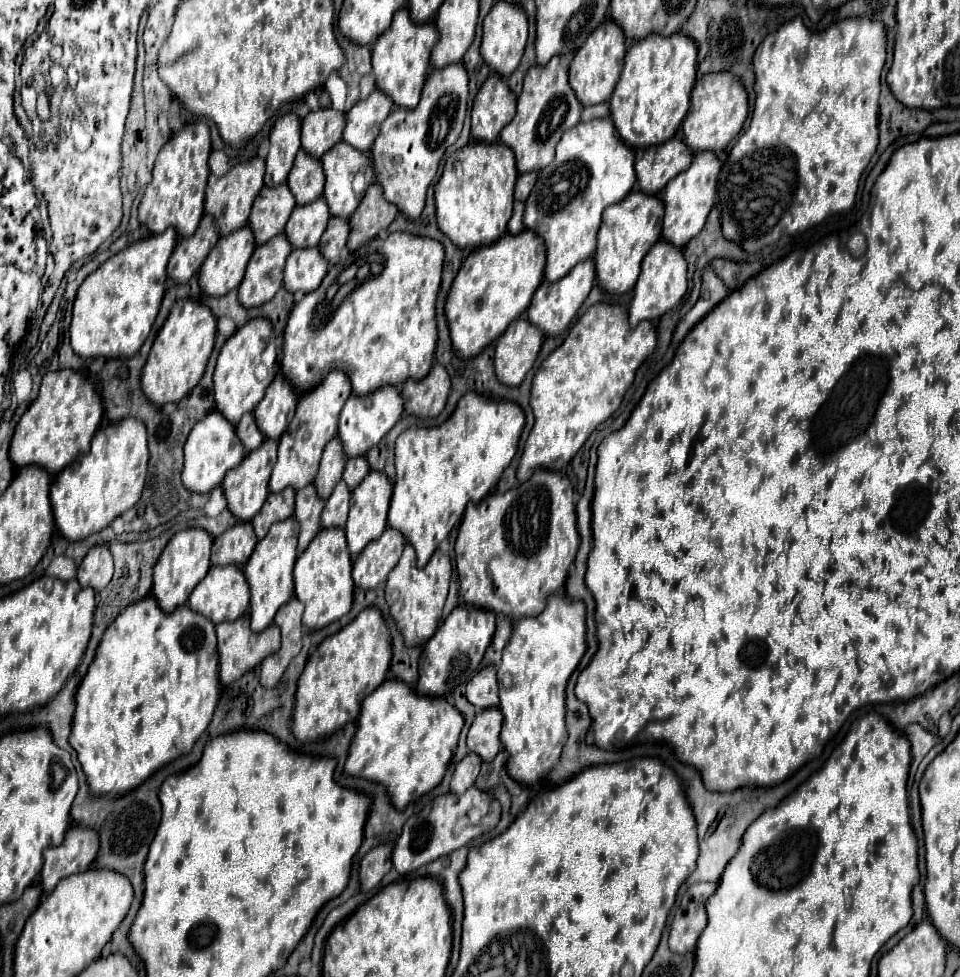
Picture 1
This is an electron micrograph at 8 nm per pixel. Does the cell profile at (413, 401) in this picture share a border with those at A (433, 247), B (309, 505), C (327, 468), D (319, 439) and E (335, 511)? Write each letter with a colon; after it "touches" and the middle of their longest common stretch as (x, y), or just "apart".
A: touches (418, 378)
B: apart
C: apart
D: apart
E: apart

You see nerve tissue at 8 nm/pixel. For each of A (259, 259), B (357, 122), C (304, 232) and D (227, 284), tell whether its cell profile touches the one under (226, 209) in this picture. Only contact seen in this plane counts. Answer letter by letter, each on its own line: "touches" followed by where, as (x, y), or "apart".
A: apart
B: apart
C: apart
D: touches (234, 230)

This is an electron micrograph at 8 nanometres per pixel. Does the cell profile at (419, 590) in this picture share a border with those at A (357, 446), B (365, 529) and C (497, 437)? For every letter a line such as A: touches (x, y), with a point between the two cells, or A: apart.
A: apart
B: apart
C: touches (415, 555)

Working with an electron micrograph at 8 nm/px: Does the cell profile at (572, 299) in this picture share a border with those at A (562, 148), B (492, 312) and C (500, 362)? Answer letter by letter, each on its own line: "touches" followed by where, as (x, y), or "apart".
A: touches (568, 272)
B: touches (533, 295)
C: touches (534, 325)

